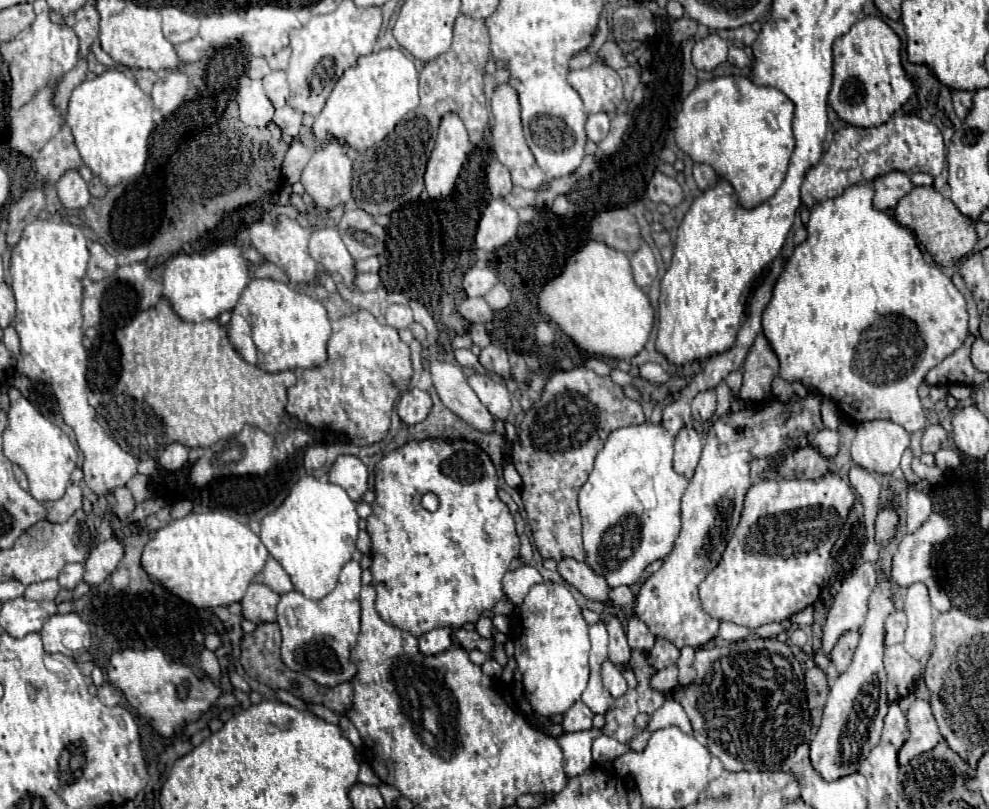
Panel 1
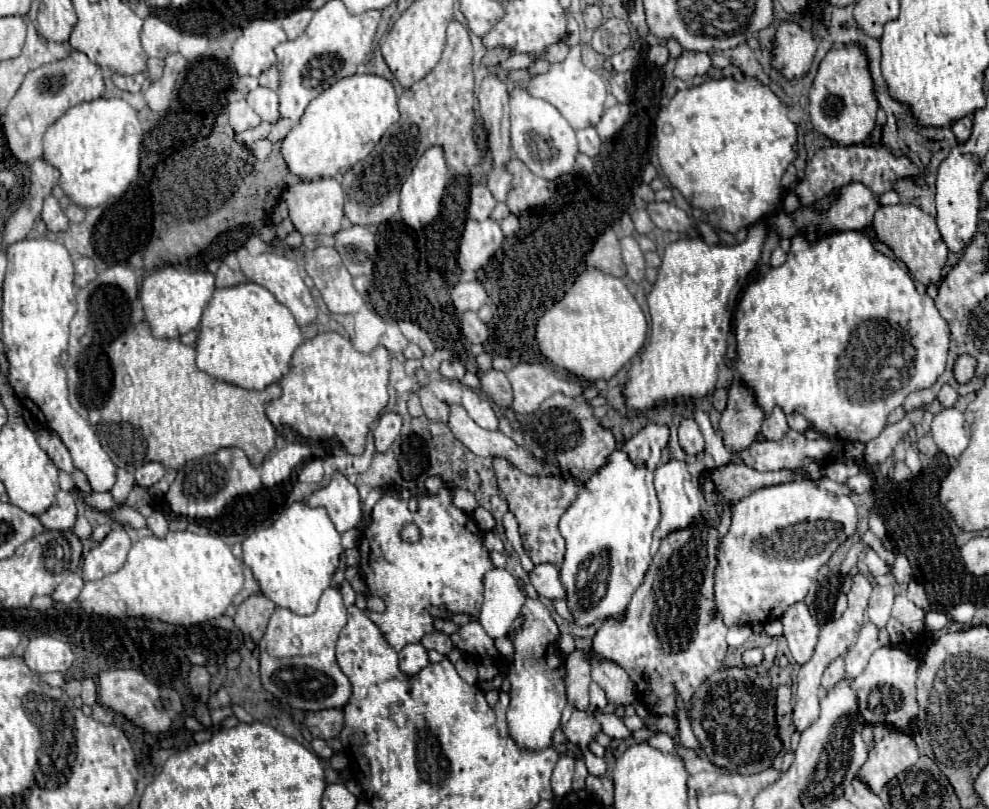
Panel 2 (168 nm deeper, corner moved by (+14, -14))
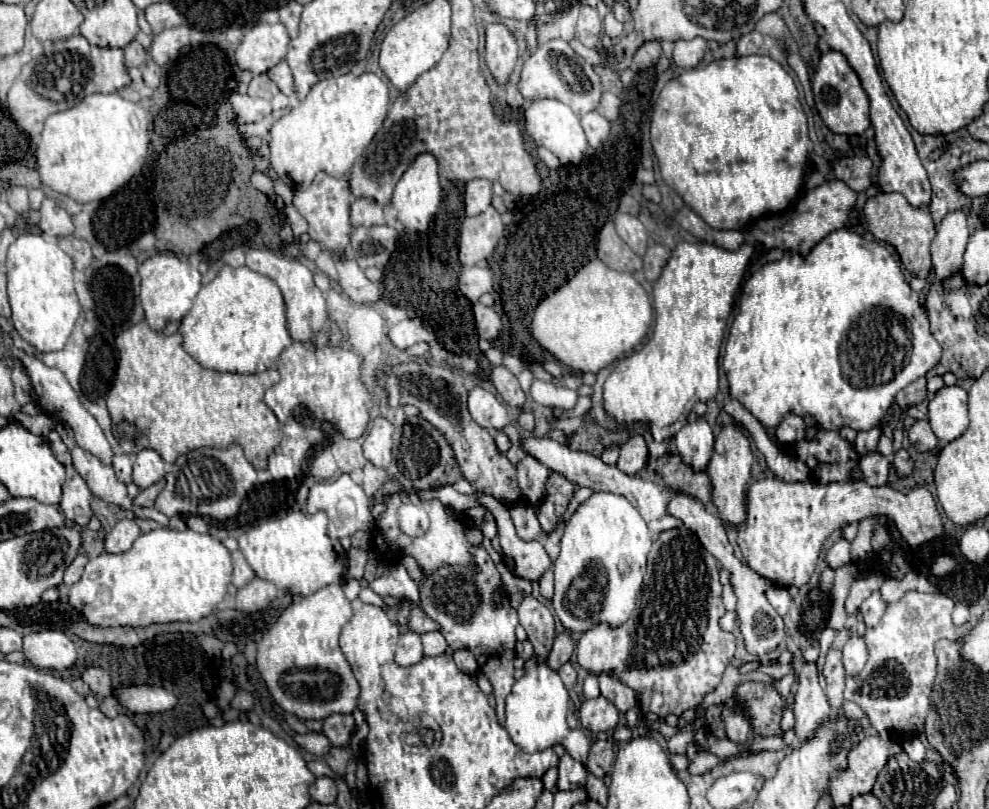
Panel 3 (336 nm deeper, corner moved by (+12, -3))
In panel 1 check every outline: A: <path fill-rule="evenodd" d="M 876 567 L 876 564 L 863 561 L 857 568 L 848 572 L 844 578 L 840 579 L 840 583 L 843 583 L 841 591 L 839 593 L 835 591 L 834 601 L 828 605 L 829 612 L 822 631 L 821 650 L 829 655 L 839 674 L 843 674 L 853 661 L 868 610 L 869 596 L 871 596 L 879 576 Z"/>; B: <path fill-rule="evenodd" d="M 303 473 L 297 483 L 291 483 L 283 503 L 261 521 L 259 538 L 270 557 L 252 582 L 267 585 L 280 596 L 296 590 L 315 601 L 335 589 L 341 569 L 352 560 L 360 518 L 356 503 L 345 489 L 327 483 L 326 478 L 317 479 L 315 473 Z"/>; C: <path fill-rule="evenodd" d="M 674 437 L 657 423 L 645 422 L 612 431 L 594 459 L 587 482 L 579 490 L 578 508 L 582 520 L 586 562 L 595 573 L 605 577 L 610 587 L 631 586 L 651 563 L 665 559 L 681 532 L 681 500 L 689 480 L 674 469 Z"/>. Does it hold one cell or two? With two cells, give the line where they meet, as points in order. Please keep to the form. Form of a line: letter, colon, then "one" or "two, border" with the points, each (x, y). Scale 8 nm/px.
A: two, border (859, 632), (854, 629), (847, 630), (834, 643), (829, 655)
B: two, border (270, 556), (282, 567), (294, 589)
C: one

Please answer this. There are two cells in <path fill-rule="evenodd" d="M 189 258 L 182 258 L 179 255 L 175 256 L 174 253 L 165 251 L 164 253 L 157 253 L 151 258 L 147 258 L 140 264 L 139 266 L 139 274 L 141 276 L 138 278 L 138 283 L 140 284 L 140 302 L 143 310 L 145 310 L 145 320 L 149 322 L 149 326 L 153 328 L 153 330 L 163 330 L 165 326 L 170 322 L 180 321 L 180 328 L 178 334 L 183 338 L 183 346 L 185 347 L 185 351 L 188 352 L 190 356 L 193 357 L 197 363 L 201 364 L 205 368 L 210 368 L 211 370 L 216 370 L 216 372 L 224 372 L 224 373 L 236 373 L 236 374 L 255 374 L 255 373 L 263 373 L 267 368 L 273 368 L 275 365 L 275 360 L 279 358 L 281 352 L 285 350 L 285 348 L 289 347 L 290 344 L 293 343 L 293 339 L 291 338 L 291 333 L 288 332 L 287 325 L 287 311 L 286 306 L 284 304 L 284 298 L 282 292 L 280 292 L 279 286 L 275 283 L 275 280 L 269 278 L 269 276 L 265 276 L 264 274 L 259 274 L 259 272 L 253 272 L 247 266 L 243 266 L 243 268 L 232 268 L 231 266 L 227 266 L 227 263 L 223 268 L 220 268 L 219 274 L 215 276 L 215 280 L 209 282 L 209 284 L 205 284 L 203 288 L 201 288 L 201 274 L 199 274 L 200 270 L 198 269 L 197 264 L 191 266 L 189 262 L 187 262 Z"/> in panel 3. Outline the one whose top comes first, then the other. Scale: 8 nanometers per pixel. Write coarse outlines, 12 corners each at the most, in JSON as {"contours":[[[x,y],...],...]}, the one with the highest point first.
{"contours":[[[165,251],[139,266],[153,330],[181,321],[201,289],[189,258]],[[226,263],[178,334],[216,372],[263,373],[294,341],[279,286]]]}

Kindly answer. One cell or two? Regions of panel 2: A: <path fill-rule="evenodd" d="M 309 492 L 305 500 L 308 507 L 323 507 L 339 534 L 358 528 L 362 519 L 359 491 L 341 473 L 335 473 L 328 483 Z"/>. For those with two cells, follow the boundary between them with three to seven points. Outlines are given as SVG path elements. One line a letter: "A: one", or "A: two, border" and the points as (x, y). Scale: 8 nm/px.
A: one

